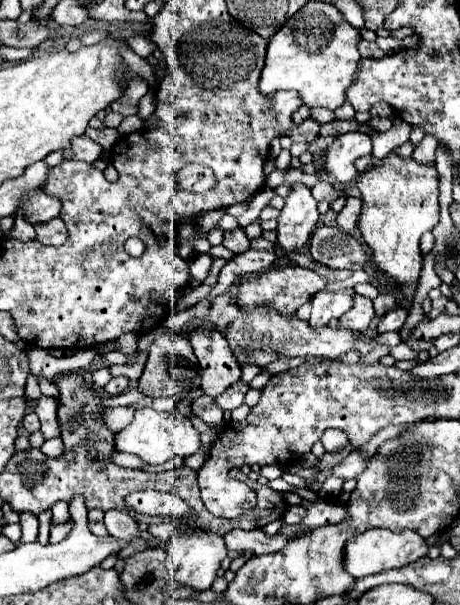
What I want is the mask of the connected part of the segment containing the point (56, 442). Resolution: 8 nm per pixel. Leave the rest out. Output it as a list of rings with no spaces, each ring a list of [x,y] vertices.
[[[52,438],[52,440],[44,442],[40,450],[42,450],[46,456],[50,456],[50,458],[56,458],[56,456],[60,456],[60,454],[62,454],[62,450],[64,450],[64,444],[62,444],[62,440],[60,440],[60,438]]]

